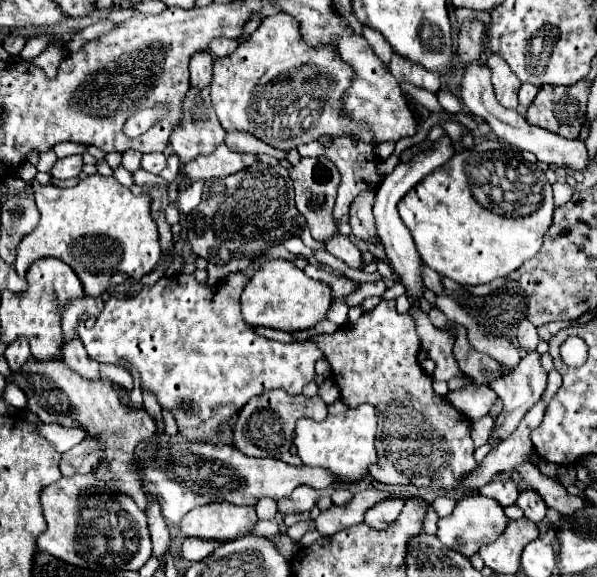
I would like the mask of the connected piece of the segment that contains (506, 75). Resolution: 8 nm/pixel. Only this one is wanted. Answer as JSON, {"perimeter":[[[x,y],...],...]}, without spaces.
{"perimeter":[[[490,54],[486,60],[490,72],[492,72],[492,86],[496,92],[496,100],[502,106],[508,108],[518,108],[518,86],[520,80],[514,76],[510,66],[498,58],[498,54]]]}

